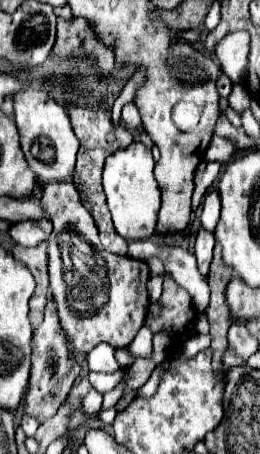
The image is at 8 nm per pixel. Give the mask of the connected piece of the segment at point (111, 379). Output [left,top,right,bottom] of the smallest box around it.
[88,370,122,394]

